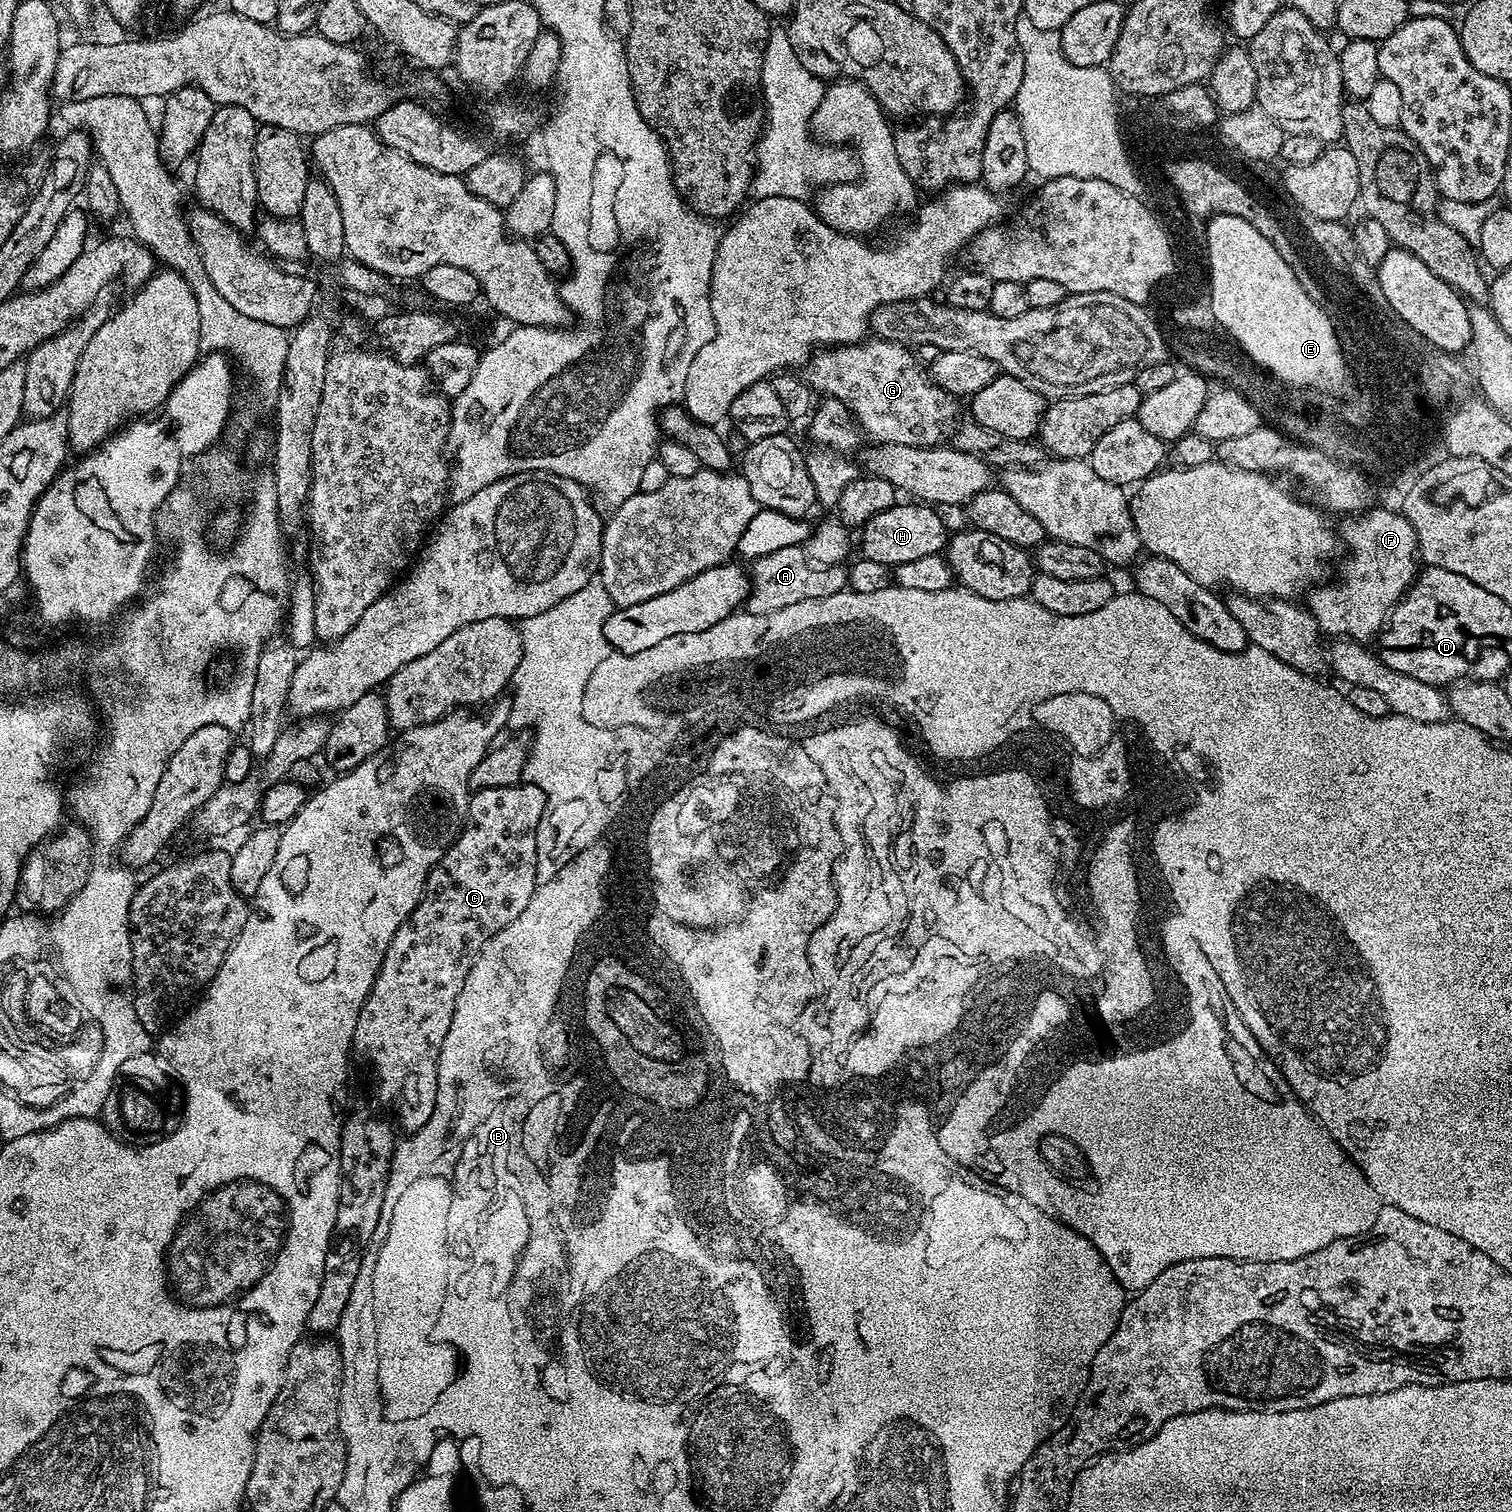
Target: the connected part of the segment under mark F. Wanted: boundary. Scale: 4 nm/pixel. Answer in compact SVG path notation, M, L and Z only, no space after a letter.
M1373 506L1345 520L1348 521L1338 528L1339 539L1349 548L1344 580L1313 587L1307 593L1306 607L1325 637L1372 642L1385 627L1392 607L1403 598L1418 575L1416 535L1414 526L1410 526L1400 510L1391 512L1388 508Z

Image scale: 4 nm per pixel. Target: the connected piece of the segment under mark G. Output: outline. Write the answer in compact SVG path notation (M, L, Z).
M865 338L859 344L824 346L807 361L807 368L806 379L813 389L817 393L824 392L820 394L846 405L859 431L873 436L876 444L935 448L945 443L944 435L948 431L949 435L957 423L957 397L938 387L926 371L925 365L917 359L917 353L907 343L897 339Z

